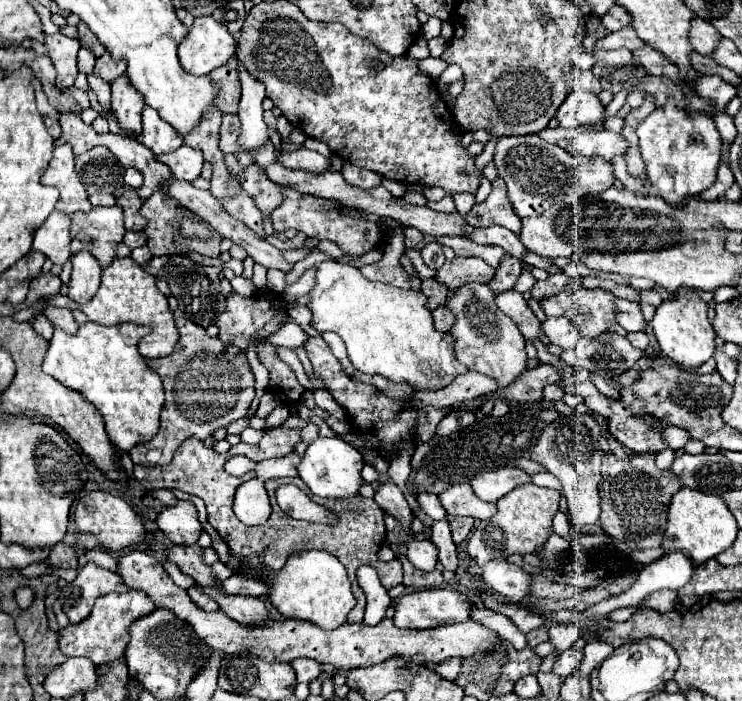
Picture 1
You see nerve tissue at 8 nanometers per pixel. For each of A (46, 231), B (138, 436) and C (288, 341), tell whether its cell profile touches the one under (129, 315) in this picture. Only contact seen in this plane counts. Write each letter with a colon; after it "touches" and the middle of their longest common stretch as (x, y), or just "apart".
A: apart
B: touches (128, 322)
C: apart

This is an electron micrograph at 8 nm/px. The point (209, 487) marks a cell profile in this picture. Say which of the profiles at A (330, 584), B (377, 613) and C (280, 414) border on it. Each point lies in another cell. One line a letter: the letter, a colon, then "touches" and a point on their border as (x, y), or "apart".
A: touches (337, 559)
B: touches (361, 586)
C: touches (272, 428)

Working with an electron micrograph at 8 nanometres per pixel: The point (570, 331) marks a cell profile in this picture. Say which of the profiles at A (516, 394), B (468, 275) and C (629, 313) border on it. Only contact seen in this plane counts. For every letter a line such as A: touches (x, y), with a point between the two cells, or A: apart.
A: apart
B: apart
C: apart

